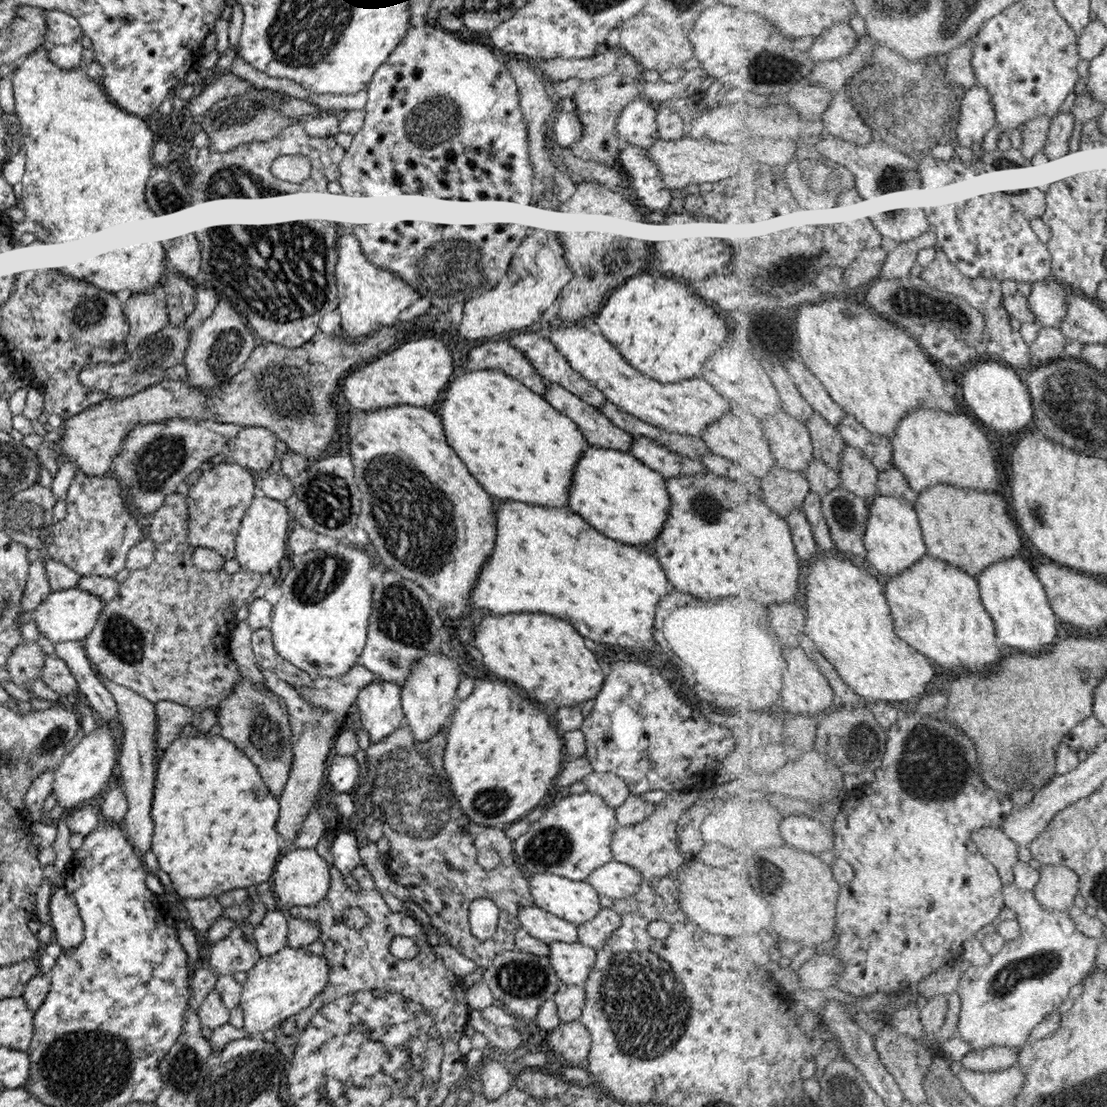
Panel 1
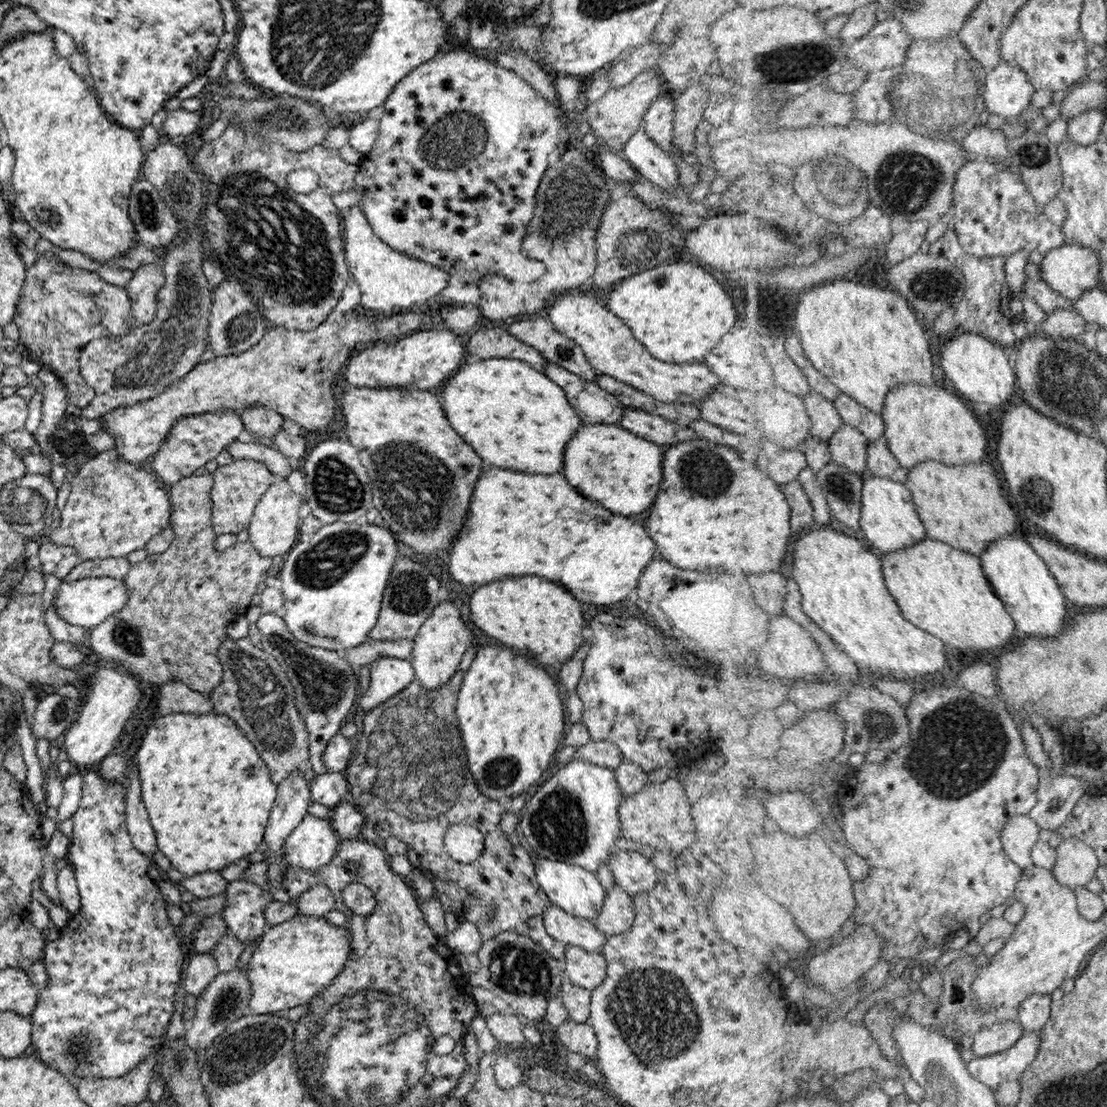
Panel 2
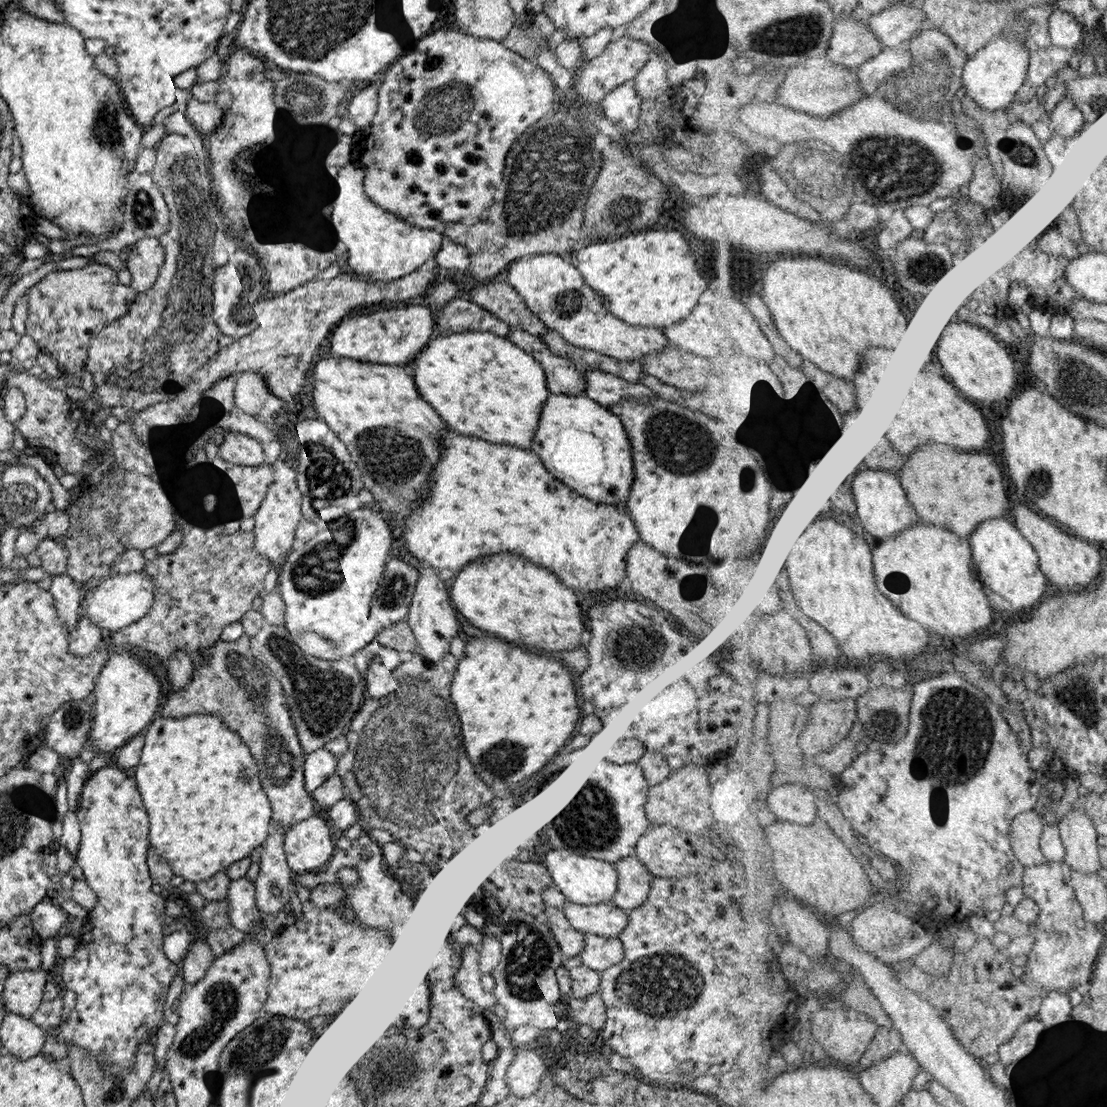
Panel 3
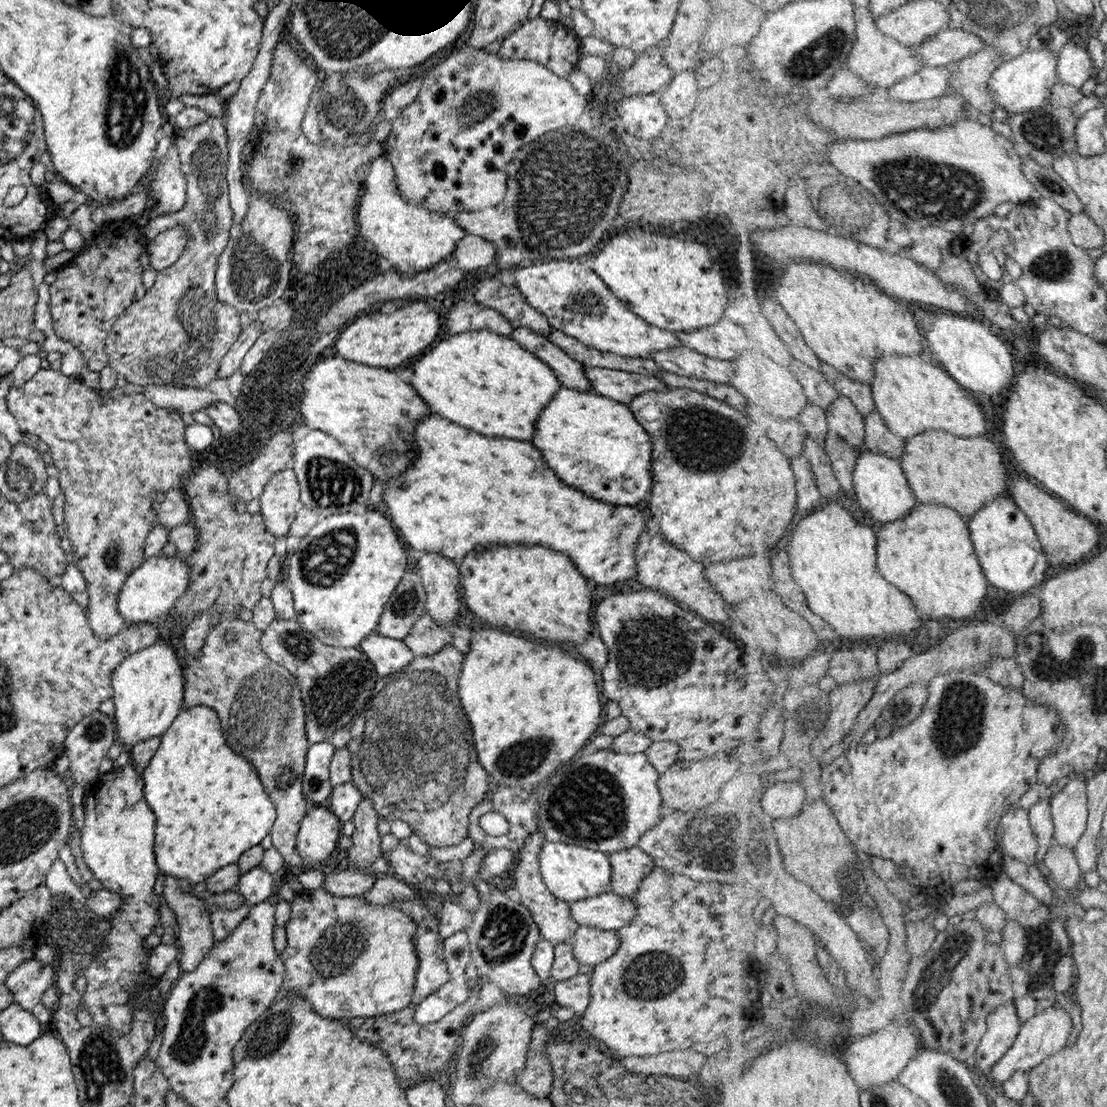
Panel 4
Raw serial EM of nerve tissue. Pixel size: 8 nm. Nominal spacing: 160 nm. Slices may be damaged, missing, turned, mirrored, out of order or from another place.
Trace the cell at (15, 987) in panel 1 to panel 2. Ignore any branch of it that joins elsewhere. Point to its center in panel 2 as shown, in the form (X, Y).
(16, 944)

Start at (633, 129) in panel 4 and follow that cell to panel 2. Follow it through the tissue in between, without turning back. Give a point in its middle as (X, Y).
(648, 160)

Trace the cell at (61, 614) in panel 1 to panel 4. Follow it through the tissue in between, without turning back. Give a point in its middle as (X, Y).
(152, 590)

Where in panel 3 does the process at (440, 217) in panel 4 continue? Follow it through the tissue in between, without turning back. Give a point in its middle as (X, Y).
(380, 246)

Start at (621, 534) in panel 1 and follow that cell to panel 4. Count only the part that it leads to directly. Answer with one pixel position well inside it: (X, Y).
(595, 443)

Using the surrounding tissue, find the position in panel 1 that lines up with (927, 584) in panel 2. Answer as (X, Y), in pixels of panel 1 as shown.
(916, 595)

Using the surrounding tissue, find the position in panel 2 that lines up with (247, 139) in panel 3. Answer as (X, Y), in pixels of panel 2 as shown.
(256, 159)

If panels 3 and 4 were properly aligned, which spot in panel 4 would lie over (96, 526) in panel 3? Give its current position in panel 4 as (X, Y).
(95, 523)

